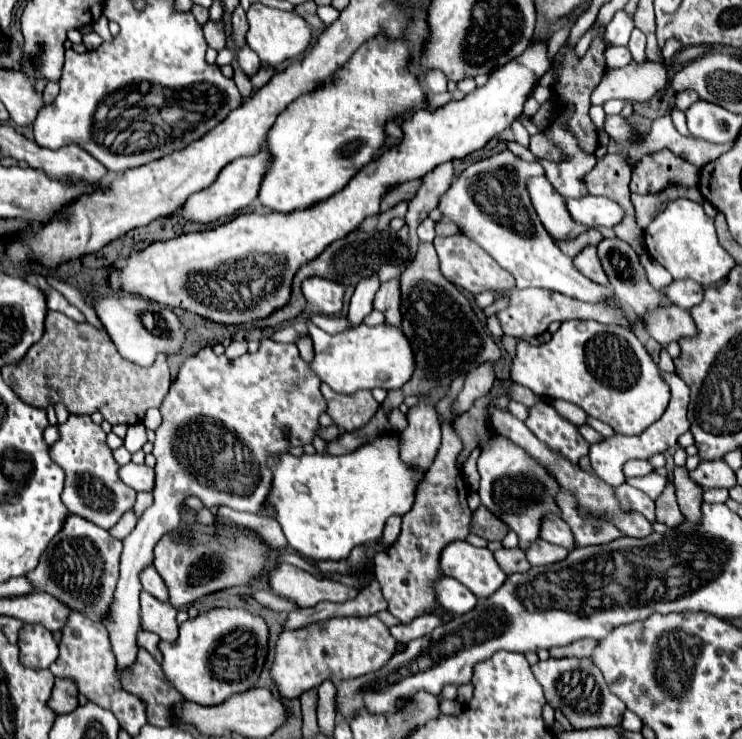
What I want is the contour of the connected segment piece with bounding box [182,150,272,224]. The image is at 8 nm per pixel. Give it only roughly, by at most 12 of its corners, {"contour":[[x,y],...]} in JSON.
{"contour":[[268,150],[230,162],[210,188],[192,194],[182,216],[208,224],[258,196]]}

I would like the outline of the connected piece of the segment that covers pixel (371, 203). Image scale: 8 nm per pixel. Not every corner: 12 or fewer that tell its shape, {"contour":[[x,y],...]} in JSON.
{"contour":[[538,40],[312,210],[154,242],[110,286],[218,324],[290,300],[298,268],[396,186],[506,130]]}

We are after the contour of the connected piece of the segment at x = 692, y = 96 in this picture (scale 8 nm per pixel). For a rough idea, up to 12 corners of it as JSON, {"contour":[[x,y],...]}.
{"contour":[[696,92],[676,94],[676,110],[686,112],[698,100]]}

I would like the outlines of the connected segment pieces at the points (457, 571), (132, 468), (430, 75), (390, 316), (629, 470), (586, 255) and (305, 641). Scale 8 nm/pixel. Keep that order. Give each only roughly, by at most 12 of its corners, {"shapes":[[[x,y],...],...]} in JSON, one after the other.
{"shapes":[[[456,540],[440,570],[478,598],[506,580],[488,548]],[[130,462],[118,476],[136,492],[154,488],[154,470]],[[426,70],[424,84],[430,92],[446,92],[448,78],[440,70]],[[388,280],[378,288],[374,308],[388,324],[398,326],[400,282]],[[628,460],[624,476],[646,476],[654,468],[646,460]],[[596,246],[584,248],[574,266],[596,284],[608,286],[608,278],[596,256]],[[378,616],[284,630],[272,690],[374,672],[396,640]]]}

